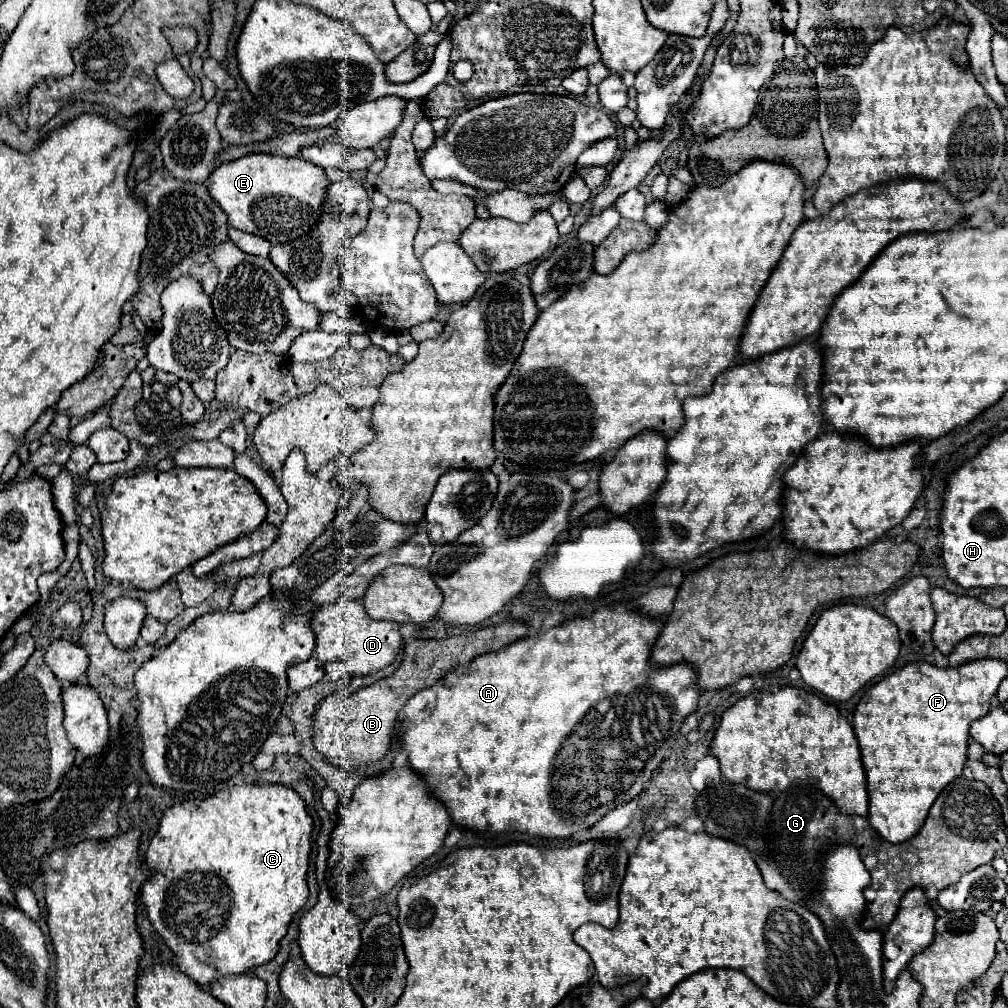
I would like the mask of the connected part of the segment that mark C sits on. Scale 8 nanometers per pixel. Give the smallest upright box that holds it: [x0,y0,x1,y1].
[140,782,314,986]

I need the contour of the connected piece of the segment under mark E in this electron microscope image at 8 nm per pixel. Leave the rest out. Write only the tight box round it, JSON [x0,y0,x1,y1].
[206,154,328,244]

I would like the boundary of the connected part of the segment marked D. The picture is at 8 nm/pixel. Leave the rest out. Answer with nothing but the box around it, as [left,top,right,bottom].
[312,598,402,676]

